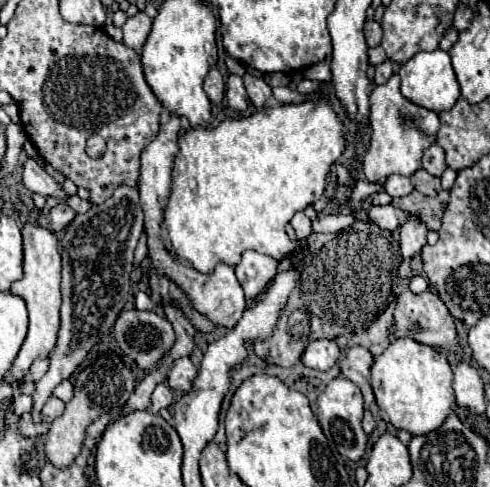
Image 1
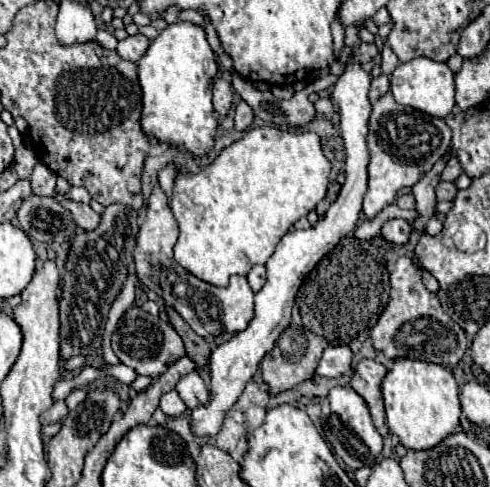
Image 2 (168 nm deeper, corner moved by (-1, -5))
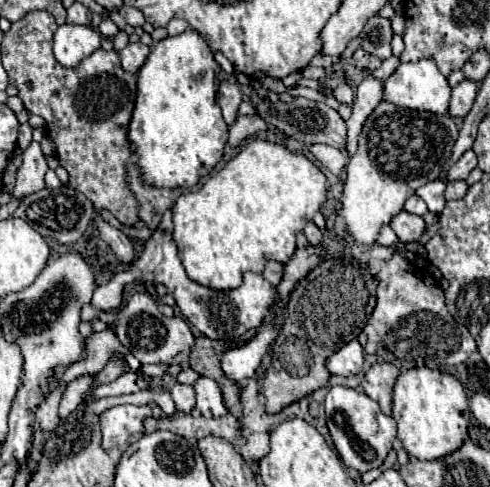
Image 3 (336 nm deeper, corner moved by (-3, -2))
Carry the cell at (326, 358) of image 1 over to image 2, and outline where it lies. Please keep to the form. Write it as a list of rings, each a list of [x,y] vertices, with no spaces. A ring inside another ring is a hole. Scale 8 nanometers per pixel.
[[[330,346],[324,350],[316,374],[326,378],[340,378],[342,374],[350,372],[350,364],[352,364],[350,346]]]

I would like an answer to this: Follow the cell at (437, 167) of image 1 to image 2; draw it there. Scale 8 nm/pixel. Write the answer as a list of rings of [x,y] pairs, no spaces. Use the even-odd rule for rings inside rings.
[[[450,158],[450,162],[446,164],[446,168],[444,168],[444,172],[442,172],[442,180],[454,182],[462,172],[464,172],[464,170],[462,170],[462,166],[460,166],[458,158]]]

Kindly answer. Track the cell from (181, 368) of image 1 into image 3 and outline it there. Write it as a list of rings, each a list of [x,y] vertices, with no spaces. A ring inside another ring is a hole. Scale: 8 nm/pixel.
[[[198,377],[192,383],[194,391],[196,391],[196,409],[204,415],[204,417],[220,417],[226,413],[226,407],[222,403],[222,393],[218,383],[214,383],[208,377]]]

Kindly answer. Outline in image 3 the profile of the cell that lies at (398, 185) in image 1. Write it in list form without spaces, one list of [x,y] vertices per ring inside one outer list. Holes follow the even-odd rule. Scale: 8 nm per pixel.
[[[412,195],[412,197],[408,197],[406,199],[406,205],[404,205],[404,209],[408,211],[408,213],[414,213],[414,215],[426,215],[428,213],[428,209],[426,209],[426,203],[418,197],[418,195]]]

